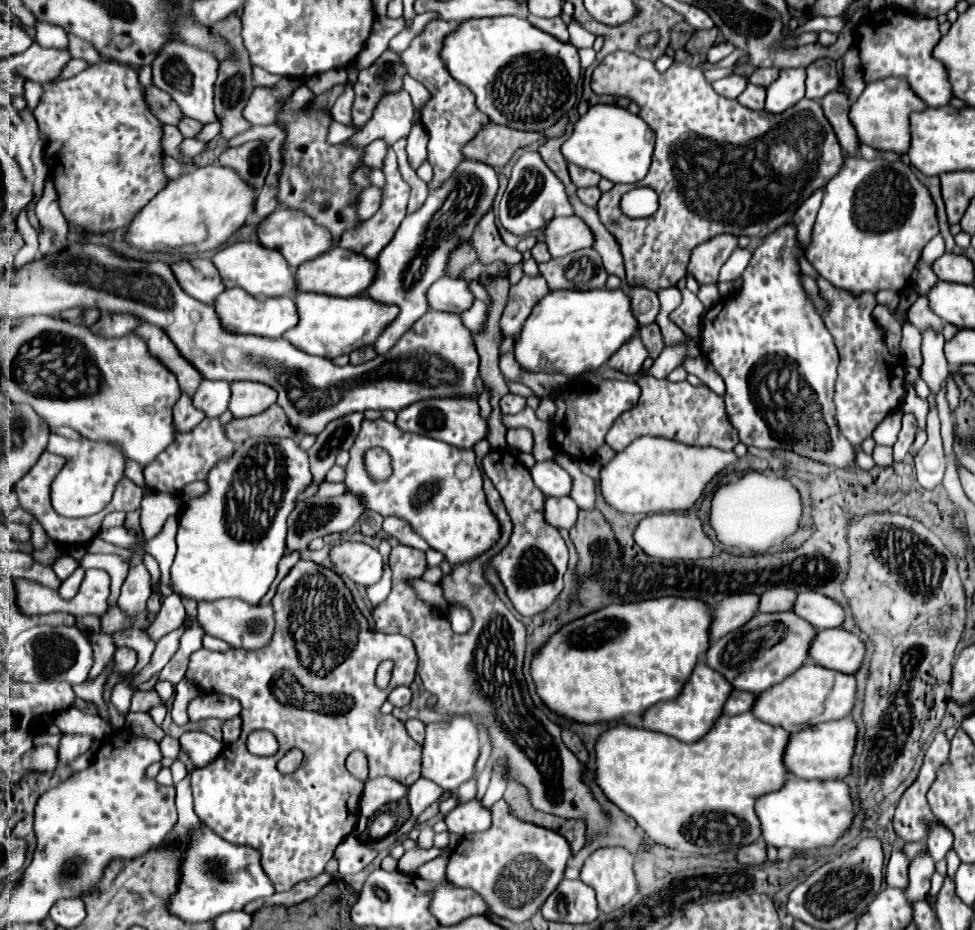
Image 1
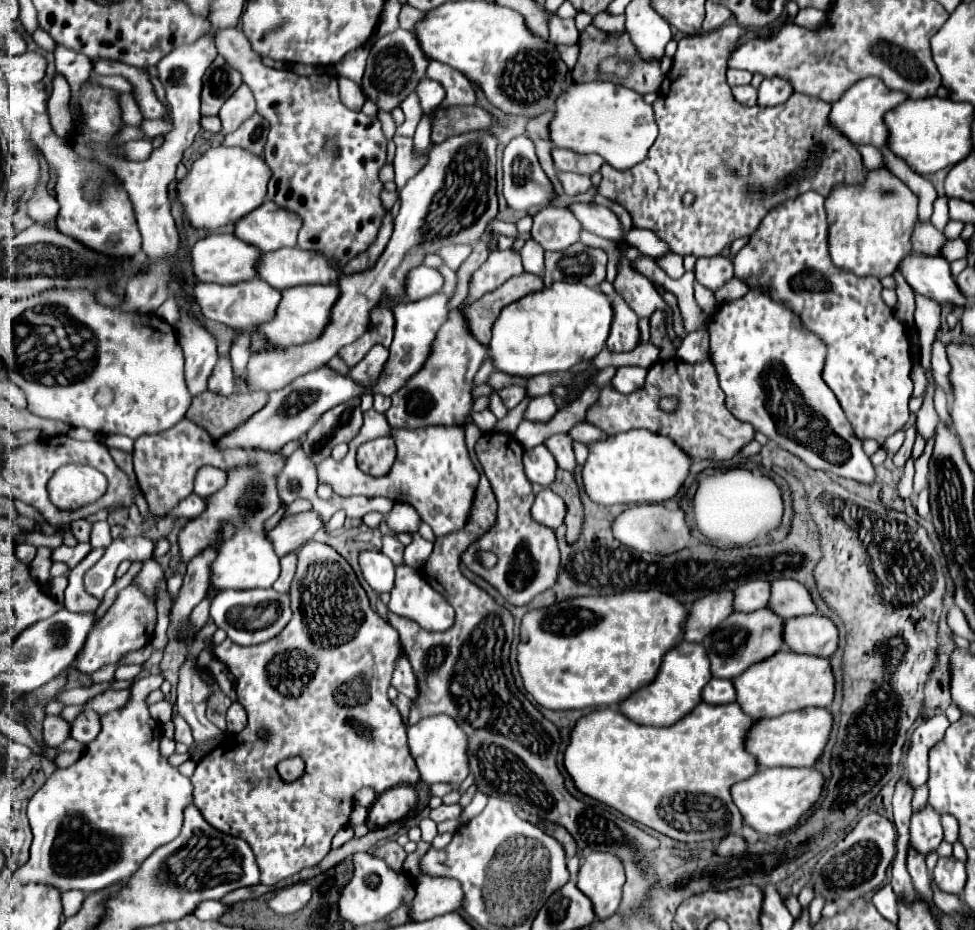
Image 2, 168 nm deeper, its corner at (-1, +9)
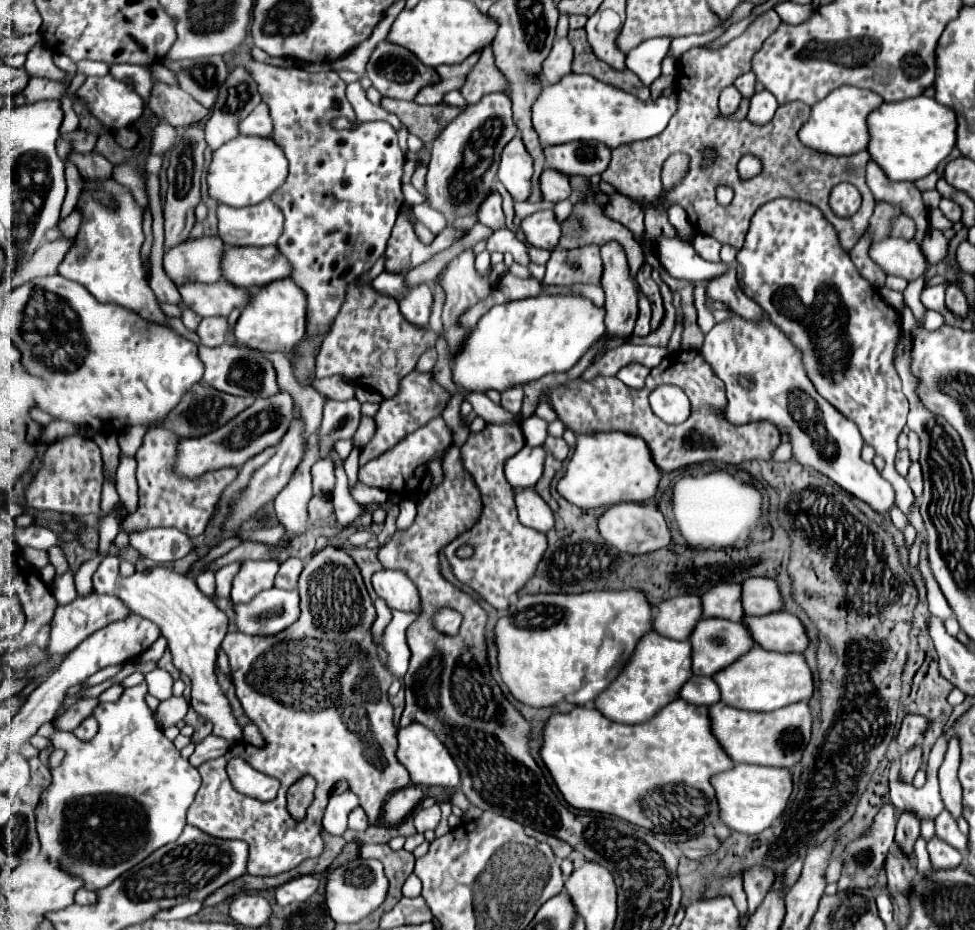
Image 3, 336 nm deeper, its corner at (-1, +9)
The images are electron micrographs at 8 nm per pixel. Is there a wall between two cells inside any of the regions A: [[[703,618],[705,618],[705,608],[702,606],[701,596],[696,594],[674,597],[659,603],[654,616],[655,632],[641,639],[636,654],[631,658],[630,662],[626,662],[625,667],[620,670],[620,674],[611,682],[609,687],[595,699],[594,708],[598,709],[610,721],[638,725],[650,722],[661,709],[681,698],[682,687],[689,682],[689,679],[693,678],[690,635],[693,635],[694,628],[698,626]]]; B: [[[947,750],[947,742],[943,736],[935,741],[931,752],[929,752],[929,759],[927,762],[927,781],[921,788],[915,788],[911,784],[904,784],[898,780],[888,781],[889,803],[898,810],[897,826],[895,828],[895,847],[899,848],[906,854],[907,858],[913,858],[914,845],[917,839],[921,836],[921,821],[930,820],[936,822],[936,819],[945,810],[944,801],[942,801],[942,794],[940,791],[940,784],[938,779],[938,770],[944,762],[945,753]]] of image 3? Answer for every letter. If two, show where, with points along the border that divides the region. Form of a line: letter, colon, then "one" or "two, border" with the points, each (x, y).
A: two, border (655, 632), (676, 640), (688, 641)
B: two, border (898, 812), (910, 811), (920, 821)

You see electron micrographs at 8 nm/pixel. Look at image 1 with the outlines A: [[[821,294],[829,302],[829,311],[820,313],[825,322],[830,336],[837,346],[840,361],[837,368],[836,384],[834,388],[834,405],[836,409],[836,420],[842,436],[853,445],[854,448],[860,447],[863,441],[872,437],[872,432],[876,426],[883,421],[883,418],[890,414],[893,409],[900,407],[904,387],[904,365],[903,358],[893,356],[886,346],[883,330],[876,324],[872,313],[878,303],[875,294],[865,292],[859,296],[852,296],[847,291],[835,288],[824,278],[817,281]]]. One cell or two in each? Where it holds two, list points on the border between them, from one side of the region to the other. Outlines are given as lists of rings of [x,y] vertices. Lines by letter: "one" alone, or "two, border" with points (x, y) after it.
A: one

